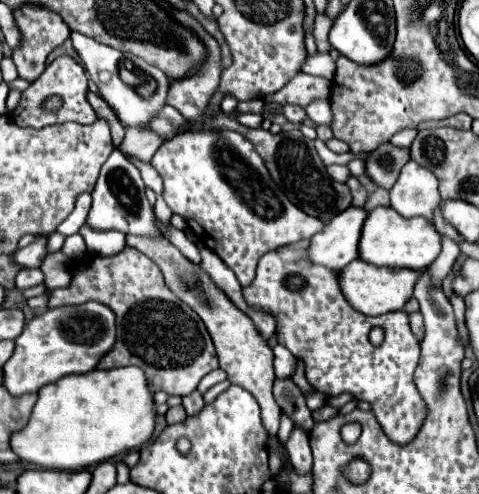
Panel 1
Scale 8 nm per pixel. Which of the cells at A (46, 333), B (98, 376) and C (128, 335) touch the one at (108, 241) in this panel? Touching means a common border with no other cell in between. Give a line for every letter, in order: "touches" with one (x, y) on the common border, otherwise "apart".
A: apart
B: apart
C: touches (109, 256)

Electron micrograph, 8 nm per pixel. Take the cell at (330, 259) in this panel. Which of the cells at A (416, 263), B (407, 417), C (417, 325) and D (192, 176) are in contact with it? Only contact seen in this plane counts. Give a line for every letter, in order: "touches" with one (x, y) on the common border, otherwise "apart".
A: touches (360, 234)
B: touches (316, 262)
C: apart
D: touches (317, 232)

